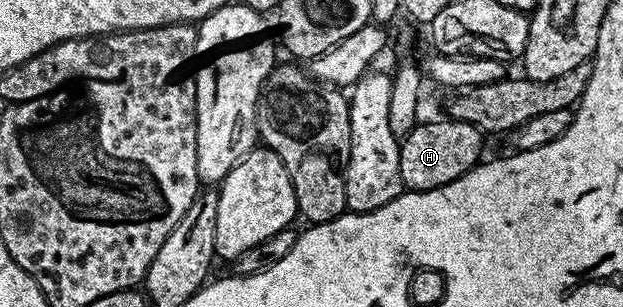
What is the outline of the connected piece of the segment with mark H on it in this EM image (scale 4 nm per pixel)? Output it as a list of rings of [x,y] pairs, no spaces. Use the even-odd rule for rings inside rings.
[[[440,117],[432,123],[420,122],[408,135],[402,136],[399,145],[399,176],[408,191],[437,189],[480,162],[484,132],[465,121]]]

